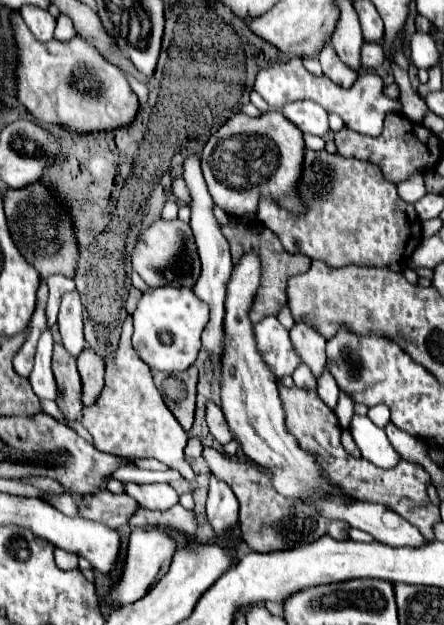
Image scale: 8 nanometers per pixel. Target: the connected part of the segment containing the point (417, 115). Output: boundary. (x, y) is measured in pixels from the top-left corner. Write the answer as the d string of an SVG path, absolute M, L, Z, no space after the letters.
M394 60L392 62L392 70L394 70L394 78L396 78L396 84L400 86L400 98L402 98L402 104L404 104L404 116L416 124L422 124L428 108L424 104L424 100L418 96L418 92L412 88L410 80L408 80L408 74L404 70L400 70Z

